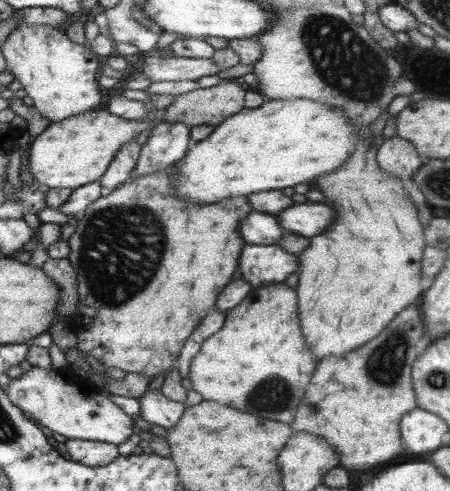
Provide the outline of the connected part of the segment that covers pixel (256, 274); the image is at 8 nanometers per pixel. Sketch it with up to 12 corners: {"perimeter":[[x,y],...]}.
{"perimeter":[[246,244],[241,278],[254,288],[284,283],[298,258],[276,245]]}

